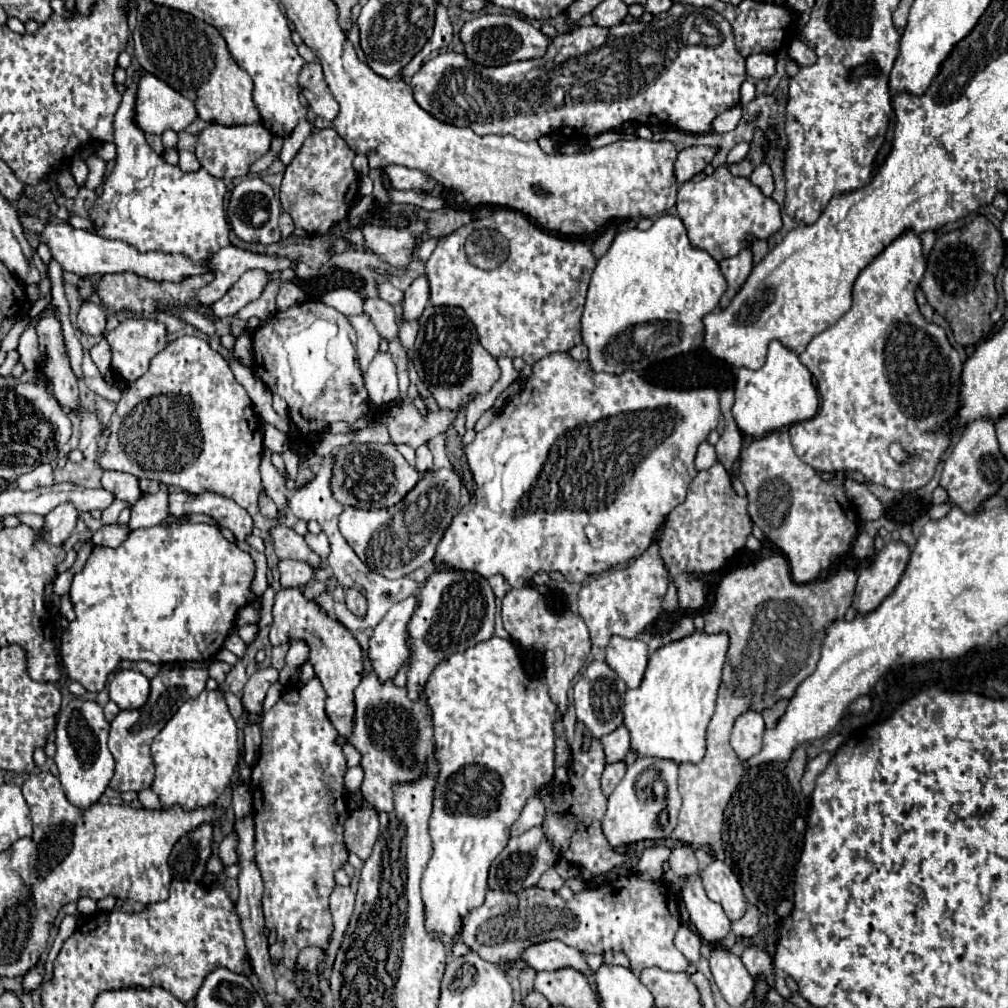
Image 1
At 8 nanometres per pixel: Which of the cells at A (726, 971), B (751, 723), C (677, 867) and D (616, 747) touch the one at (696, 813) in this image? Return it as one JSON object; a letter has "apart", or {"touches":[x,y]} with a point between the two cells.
{"A":"apart","B":{"touches":[731,732]},"C":{"touches":[689,845]},"D":"apart"}

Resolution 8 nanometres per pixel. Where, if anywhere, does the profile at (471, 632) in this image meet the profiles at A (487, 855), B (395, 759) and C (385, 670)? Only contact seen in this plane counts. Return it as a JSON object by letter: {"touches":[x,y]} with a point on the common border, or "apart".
{"A":{"touches":[451,654]},"B":{"touches":[409,694]},"C":{"touches":[407,627]}}

